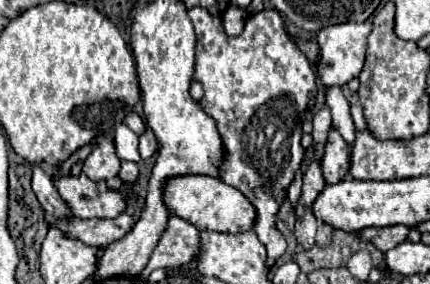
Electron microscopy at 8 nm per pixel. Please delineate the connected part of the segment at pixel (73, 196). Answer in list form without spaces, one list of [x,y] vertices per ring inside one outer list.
[[[84,173],[80,177],[64,175],[54,179],[60,197],[80,219],[114,219],[126,211],[128,195],[108,189],[106,181],[94,183]]]

